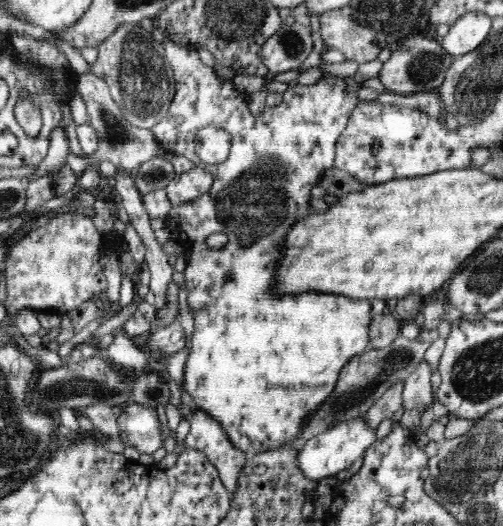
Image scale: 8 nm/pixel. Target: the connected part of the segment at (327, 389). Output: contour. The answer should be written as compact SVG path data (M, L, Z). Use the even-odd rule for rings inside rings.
M164 38L163 44L160 46L161 50L165 53L165 58L170 64L172 71L174 71L176 93L174 100L169 105L166 116L162 117L153 127L151 131L155 136L155 140L159 142L162 150L170 150L174 153L184 154L196 167L201 167L210 172L214 178L214 183L208 192L202 194L198 198L194 198L190 202L180 204L180 206L173 206L167 217L166 226L171 230L172 234L183 243L186 248L191 252L189 261L185 268L184 278L187 288L187 303L194 313L194 331L192 334L189 355L185 362L185 390L190 394L202 412L209 414L218 424L222 430L228 435L230 442L234 445L235 450L251 455L259 452L264 452L270 449L277 449L278 447L288 446L298 438L298 434L302 432L302 424L306 424L306 416L310 416L312 412L316 412L326 398L334 392L340 370L348 364L350 358L362 354L369 347L370 335L369 326L371 323L371 301L368 300L342 300L338 296L328 296L328 294L302 294L302 296L282 296L276 298L274 294L270 294L270 288L274 284L274 272L276 272L276 258L280 252L280 242L282 236L286 234L286 230L290 228L290 224L294 220L300 220L302 216L310 214L308 212L310 190L313 186L319 184L322 175L326 170L336 166L335 159L335 146L338 137L342 134L345 126L349 123L349 118L354 108L359 104L359 96L356 92L357 86L349 80L340 79L337 77L322 77L317 83L313 85L300 85L296 84L295 88L283 93L283 100L279 106L268 107L265 112L260 116L253 116L247 108L247 95L242 94L232 80L226 80L215 72L210 66L205 66L200 60L198 52L194 50L186 50L179 44L174 44L174 41L166 40ZM214 125L222 127L232 135L230 140L230 152L228 152L227 160L221 164L207 164L203 163L201 158L195 151L195 138L196 133L207 126ZM214 233L224 233L228 235L228 244L222 250L210 250L206 246L206 239Z

